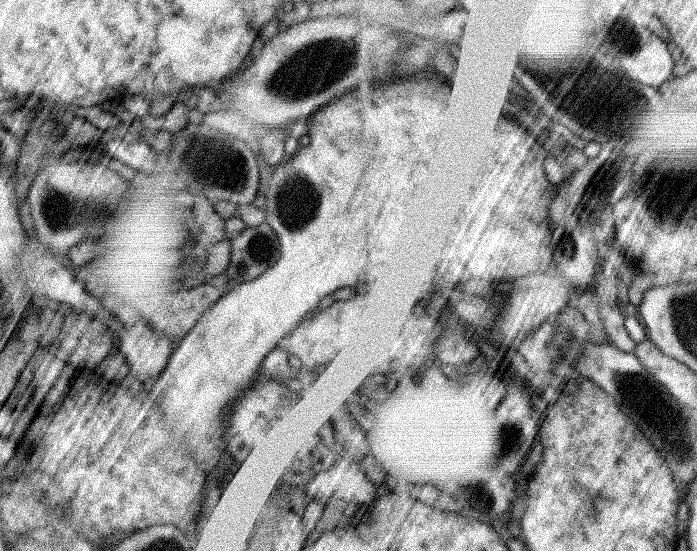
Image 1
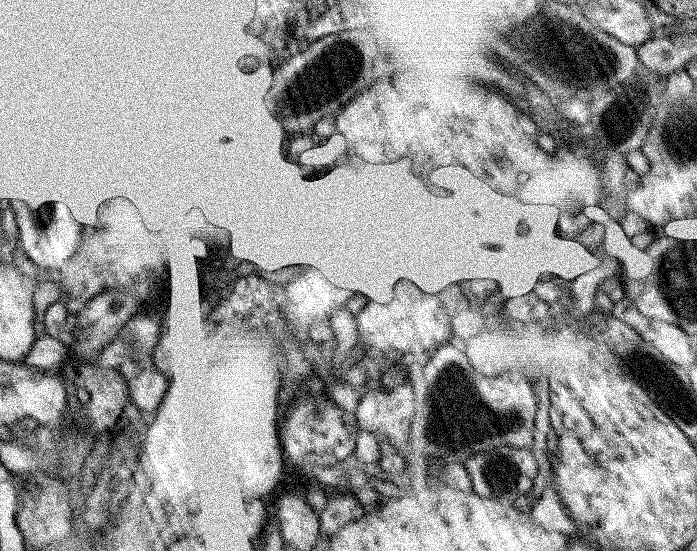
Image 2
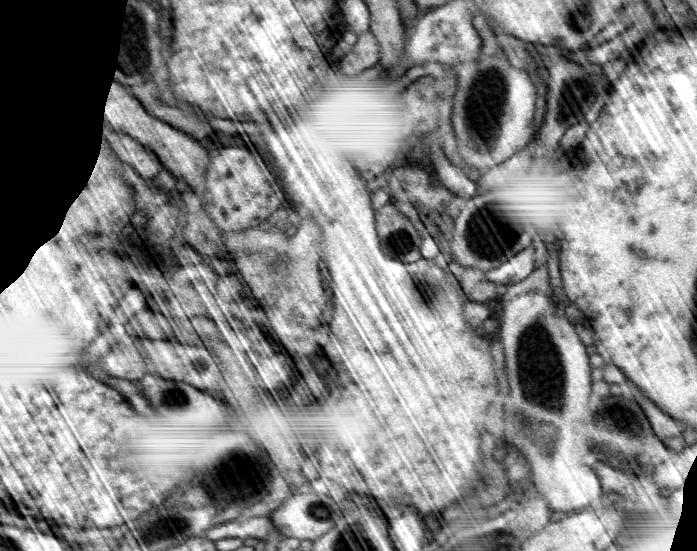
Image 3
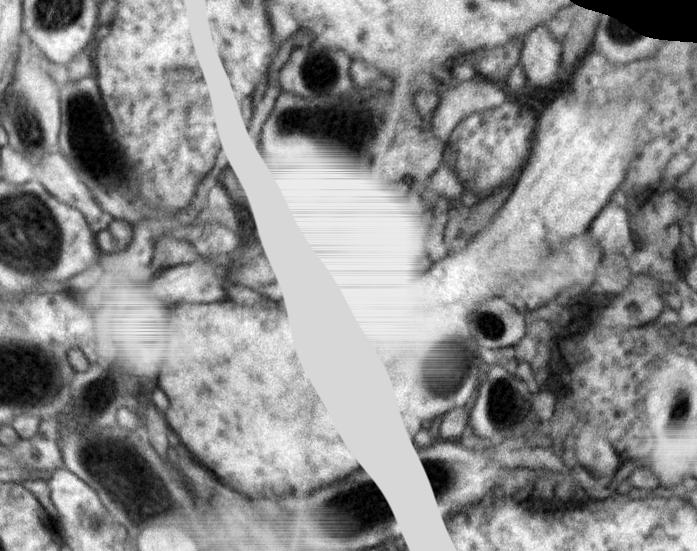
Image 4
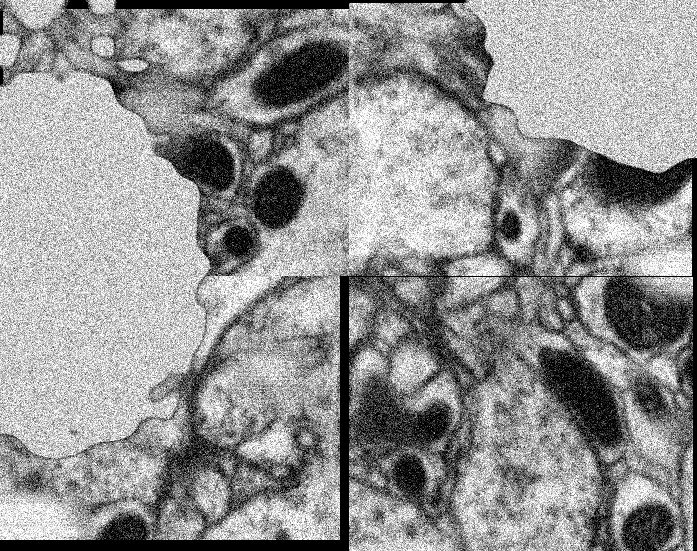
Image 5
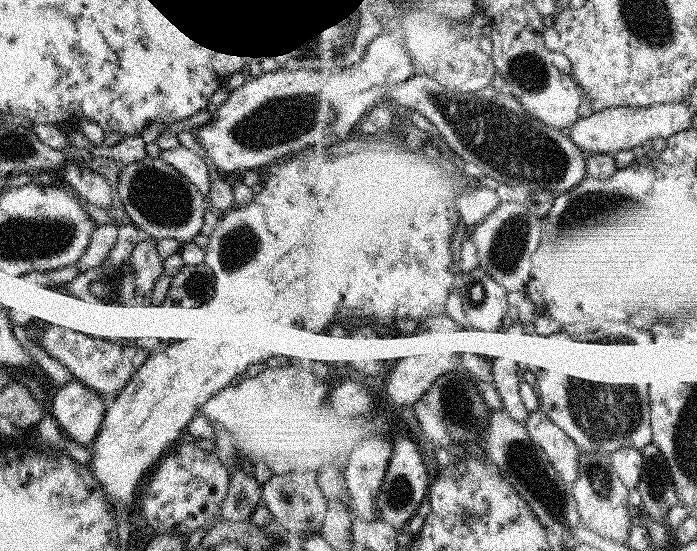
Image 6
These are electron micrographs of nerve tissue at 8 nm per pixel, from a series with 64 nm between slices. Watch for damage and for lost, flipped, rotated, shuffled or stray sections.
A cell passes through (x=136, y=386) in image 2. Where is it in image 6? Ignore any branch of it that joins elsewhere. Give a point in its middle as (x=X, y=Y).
(x=79, y=413)

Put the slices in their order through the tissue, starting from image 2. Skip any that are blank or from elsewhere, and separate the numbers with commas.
2, 4, 5, 1, 6, 3

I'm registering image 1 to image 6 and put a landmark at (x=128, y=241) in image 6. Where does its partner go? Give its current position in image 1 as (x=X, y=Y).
(x=184, y=206)

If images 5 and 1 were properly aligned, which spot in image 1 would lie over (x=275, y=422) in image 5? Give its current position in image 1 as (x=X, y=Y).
(x=344, y=460)

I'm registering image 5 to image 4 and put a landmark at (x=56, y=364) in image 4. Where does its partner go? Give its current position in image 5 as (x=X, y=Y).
(x=603, y=180)

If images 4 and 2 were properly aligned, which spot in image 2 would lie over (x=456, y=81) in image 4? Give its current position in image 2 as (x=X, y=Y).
(x=371, y=484)

